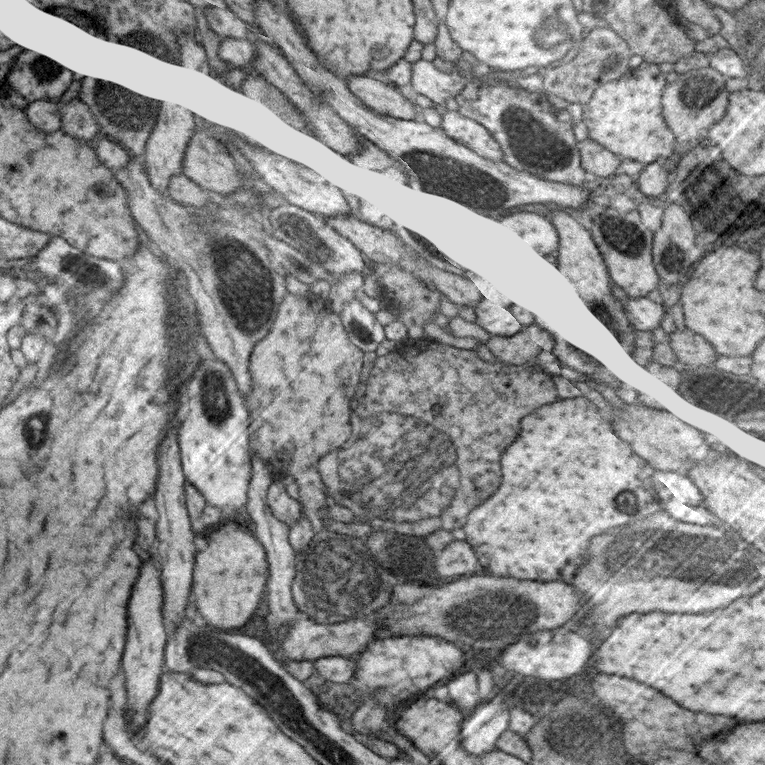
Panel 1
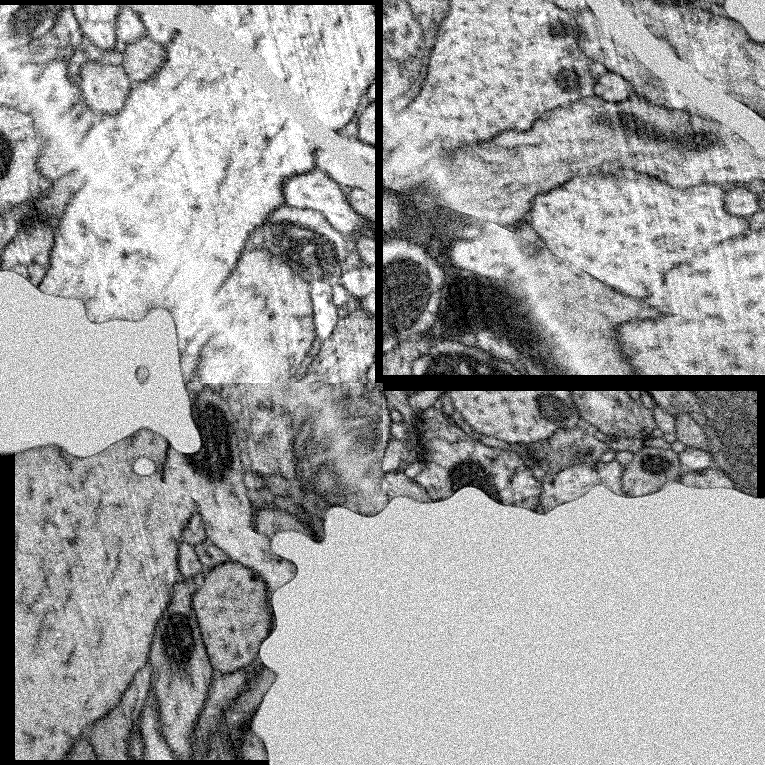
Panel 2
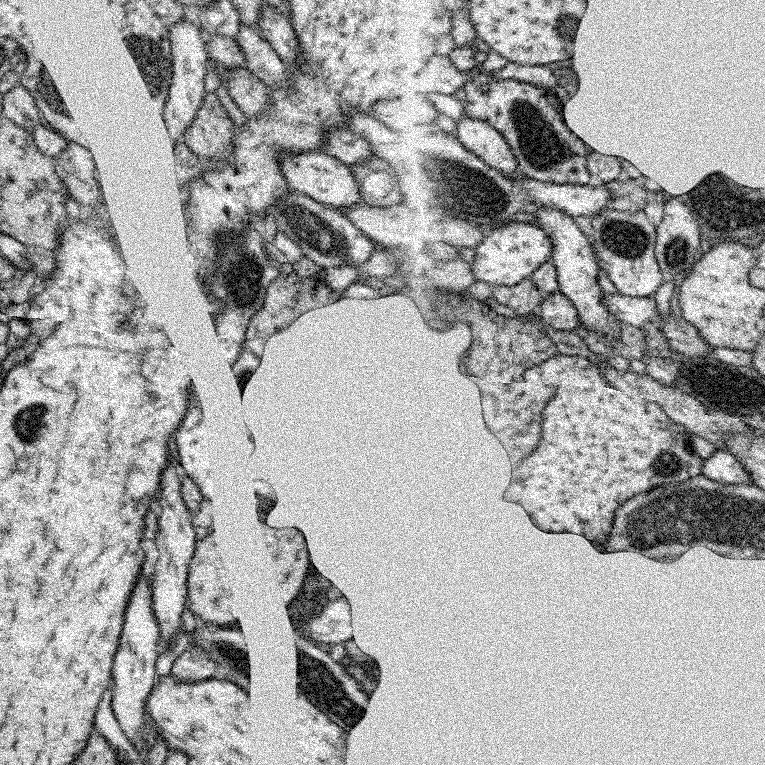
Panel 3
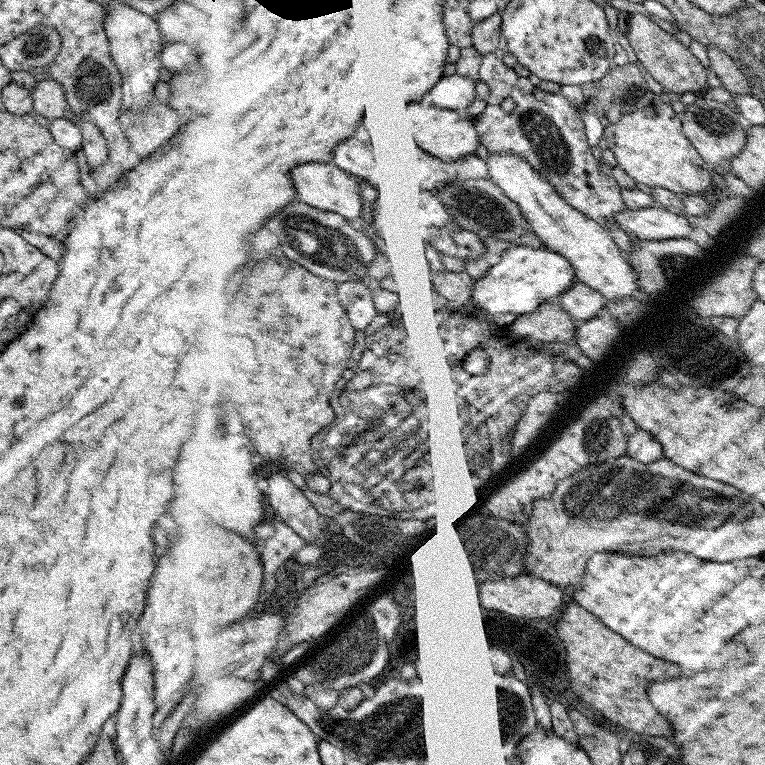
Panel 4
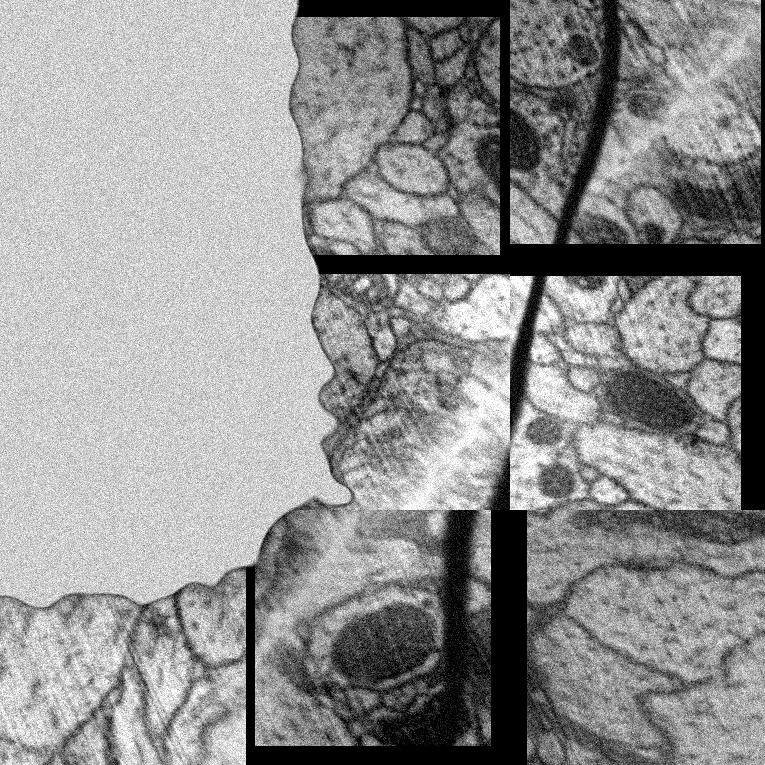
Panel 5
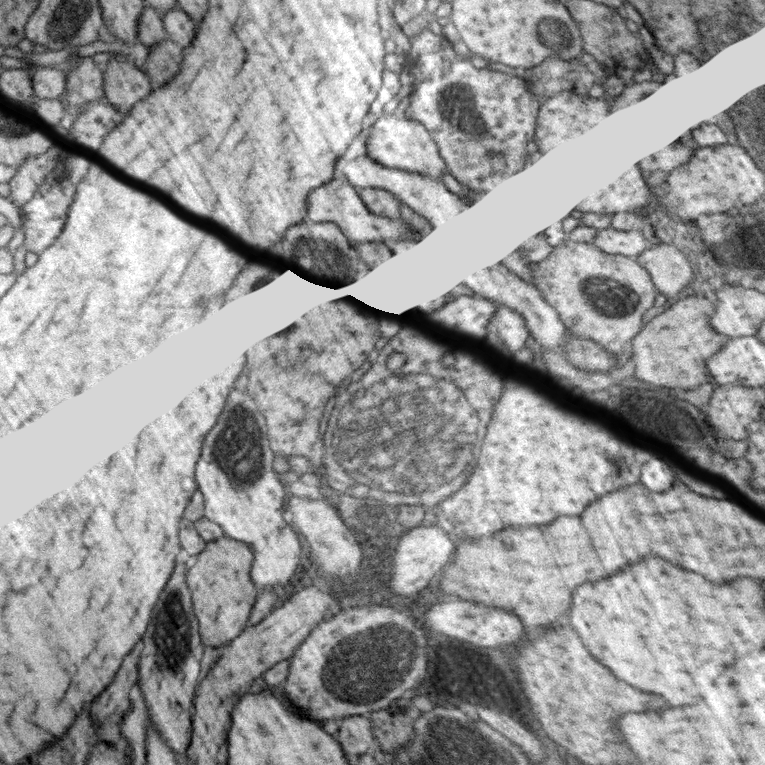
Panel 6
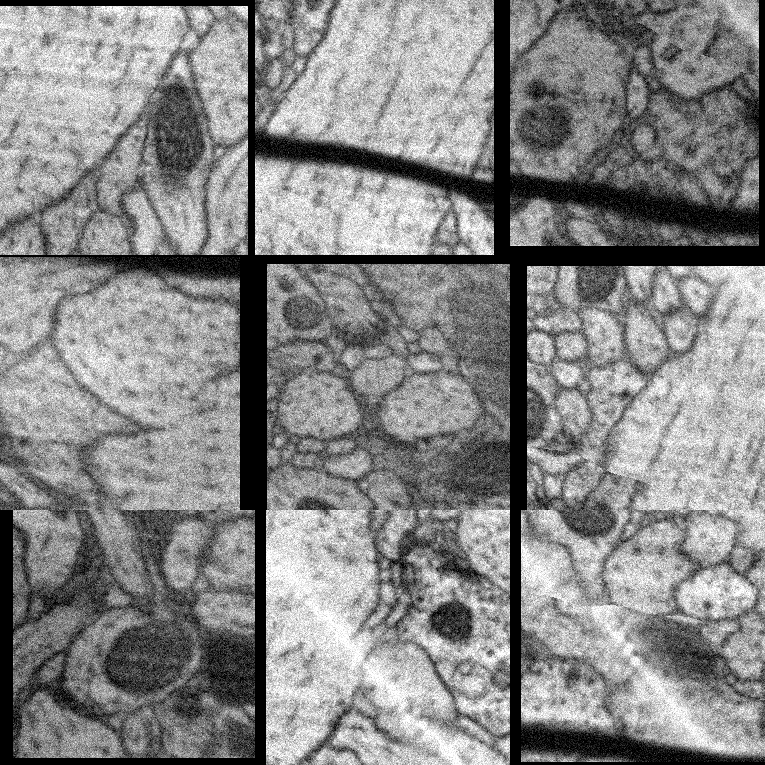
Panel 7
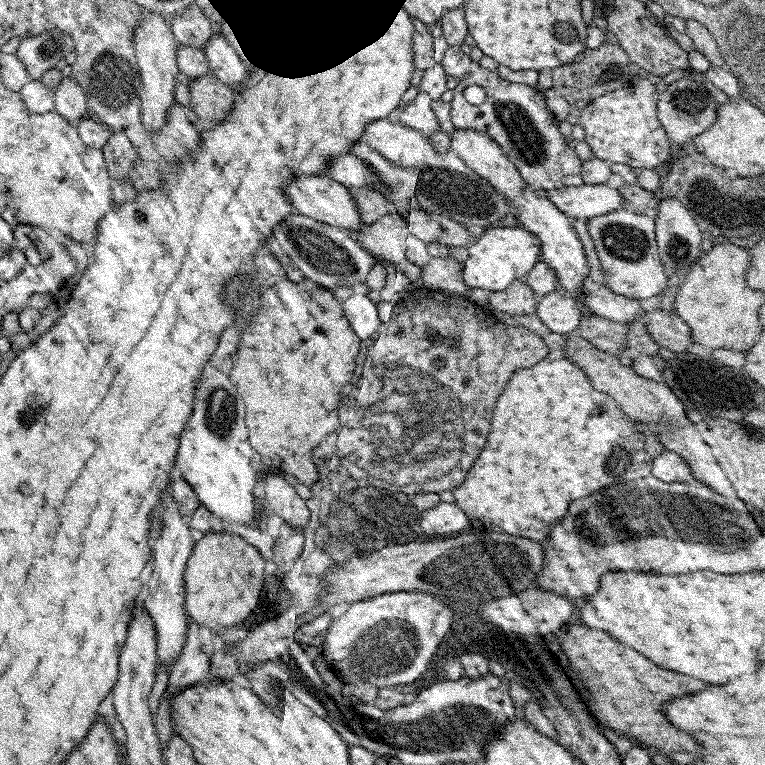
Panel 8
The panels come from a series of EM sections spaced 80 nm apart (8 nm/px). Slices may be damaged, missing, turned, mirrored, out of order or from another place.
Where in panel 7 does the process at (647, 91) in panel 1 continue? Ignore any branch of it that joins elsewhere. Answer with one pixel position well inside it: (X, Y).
(313, 403)

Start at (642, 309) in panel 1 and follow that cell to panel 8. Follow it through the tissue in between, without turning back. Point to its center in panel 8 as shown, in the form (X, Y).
(602, 302)

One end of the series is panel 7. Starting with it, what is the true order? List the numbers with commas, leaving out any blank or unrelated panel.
7, 6, 2, 5, 4, 8, 3, 1

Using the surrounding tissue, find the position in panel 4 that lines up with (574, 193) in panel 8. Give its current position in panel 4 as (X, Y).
(621, 216)

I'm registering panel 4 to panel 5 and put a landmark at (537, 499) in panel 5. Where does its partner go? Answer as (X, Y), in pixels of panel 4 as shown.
(574, 457)

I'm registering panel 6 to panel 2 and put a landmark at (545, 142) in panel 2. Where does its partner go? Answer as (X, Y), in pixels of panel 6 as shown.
(596, 532)

